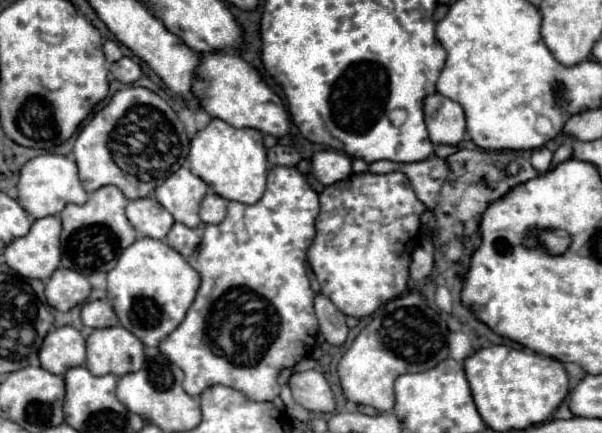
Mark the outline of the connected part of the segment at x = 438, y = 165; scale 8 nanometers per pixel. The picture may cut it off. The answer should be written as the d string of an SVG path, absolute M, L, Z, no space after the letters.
M434 155L434 157L428 157L418 163L396 163L382 160L369 165L369 171L374 174L384 174L396 170L402 171L410 179L416 197L428 209L436 207L440 187L448 175L448 165L444 159L438 159Z

